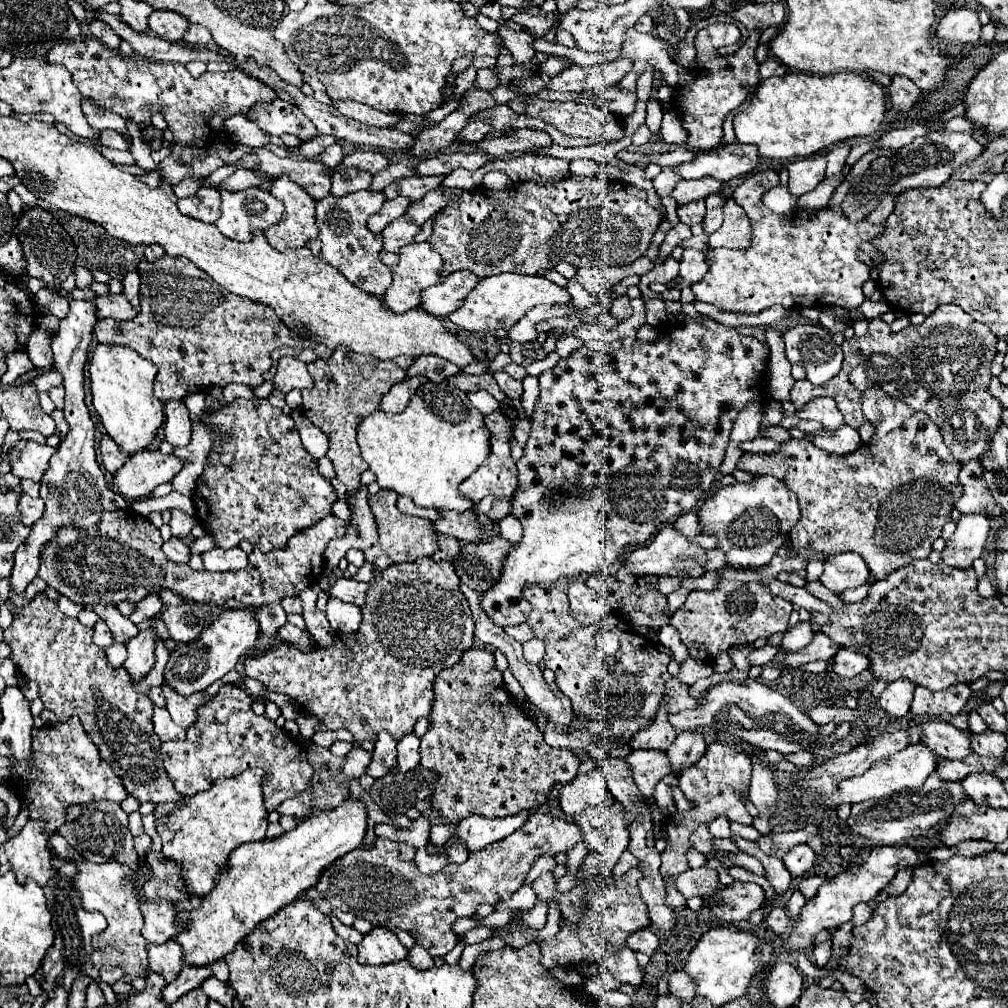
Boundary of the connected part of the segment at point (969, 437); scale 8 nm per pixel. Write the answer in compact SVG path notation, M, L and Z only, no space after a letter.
M943 304L939 306L933 314L925 318L923 324L919 326L907 326L901 332L893 332L889 324L885 324L881 318L875 318L869 322L869 330L865 336L857 338L853 336L851 340L843 342L843 366L833 380L829 380L823 386L813 386L809 380L801 380L791 388L791 402L795 404L797 410L801 410L805 404L809 404L817 396L831 396L837 400L837 408L843 414L845 422L853 428L859 428L863 422L863 412L861 412L861 394L869 386L883 386L883 390L889 396L895 396L903 402L907 402L913 410L923 410L931 416L931 420L941 428L943 440L953 452L953 456L965 464L967 460L975 460L987 452L991 436L995 434L995 428L1003 424L1001 420L1001 410L1003 406L999 400L995 400L987 388L991 380L991 362L997 354L997 338L995 334L985 326L975 322L965 310L961 310L955 304Z

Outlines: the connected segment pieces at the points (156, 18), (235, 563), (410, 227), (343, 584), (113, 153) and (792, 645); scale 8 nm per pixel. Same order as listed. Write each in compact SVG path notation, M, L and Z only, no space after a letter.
M159 10L149 16L149 28L167 42L179 42L187 32L189 22L183 20L183 16L177 16L175 12Z
M239 546L229 548L229 550L213 548L203 554L203 564L205 564L205 570L209 572L241 570L243 566L247 566L247 554Z
M399 218L391 224L387 224L387 228L383 228L381 236L383 236L383 250L385 252L399 252L401 246L411 244L413 236L419 232L419 226L415 226L413 222L409 222L407 218Z
M337 578L333 582L333 586L329 588L329 598L337 598L337 600L343 600L343 602L351 602L351 604L361 606L363 600L365 600L365 592L367 592L365 582Z
M101 148L101 154L105 158L109 158L111 162L115 162L115 164L125 164L125 166L133 166L135 164L135 160L131 160L131 152L129 150L121 152L121 150L111 150L111 148Z
M799 622L795 626L791 626L785 636L783 636L783 648L785 650L801 650L805 648L811 640L813 640L815 632L811 630L811 624L809 622Z

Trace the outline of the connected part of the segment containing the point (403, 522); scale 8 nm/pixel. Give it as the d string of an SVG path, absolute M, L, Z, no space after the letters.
M381 490L375 496L369 496L369 506L373 510L373 516L379 528L379 540L371 548L363 550L363 554L365 554L365 562L381 570L399 562L415 562L419 556L431 556L439 548L435 540L437 534L431 530L429 520L399 512L395 502L397 502L397 492L393 490Z

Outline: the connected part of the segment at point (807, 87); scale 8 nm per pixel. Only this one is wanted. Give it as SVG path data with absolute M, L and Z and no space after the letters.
M787 72L781 78L767 78L761 82L751 106L735 116L735 134L741 144L757 146L759 156L771 160L795 160L817 154L819 150L829 148L831 144L873 134L885 118L885 92L883 88L867 76L855 72L839 72L839 74L803 74L803 72Z

